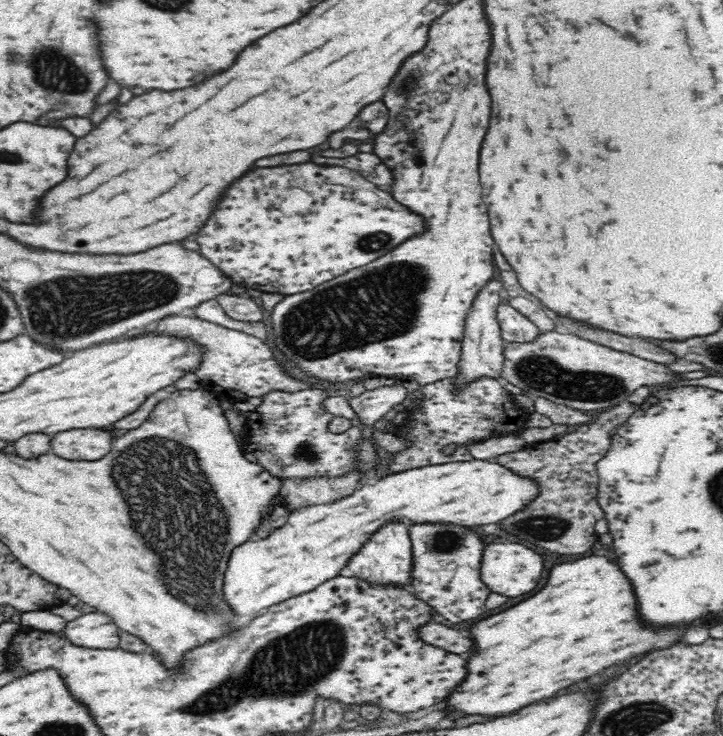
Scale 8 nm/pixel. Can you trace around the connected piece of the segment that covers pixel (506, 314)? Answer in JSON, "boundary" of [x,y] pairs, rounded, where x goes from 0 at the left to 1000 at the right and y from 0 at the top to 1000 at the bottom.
{"boundary":[[[700,409],[687,418],[686,432],[698,466],[730,466],[748,454],[747,447],[729,429],[719,427]]]}

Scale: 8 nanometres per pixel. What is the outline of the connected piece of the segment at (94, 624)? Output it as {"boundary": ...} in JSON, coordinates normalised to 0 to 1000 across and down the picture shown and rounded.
{"boundary":[[[136,830],[94,844],[84,861],[102,878],[126,882],[159,882],[166,872],[160,846]]]}

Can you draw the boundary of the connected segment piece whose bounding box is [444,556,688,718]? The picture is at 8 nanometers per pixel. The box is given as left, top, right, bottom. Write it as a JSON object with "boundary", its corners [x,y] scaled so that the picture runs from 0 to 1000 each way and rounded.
{"boundary":[[[811,755],[811,758],[802,758],[797,764],[777,764],[777,766],[769,766],[763,774],[761,774],[761,785],[755,791],[755,796],[739,807],[736,813],[692,832],[686,833],[672,840],[668,840],[651,849],[653,856],[649,855],[651,863],[656,864],[658,870],[658,880],[653,889],[642,889],[642,895],[645,895],[645,909],[647,909],[647,916],[642,918],[642,927],[617,948],[617,966],[631,967],[631,965],[638,965],[642,967],[642,973],[649,970],[665,970],[667,973],[680,973],[683,976],[685,970],[694,970],[694,967],[707,967],[711,965],[718,965],[736,957],[740,951],[747,951],[748,948],[766,947],[769,940],[786,935],[790,929],[797,929],[797,927],[805,927],[805,924],[813,924],[819,918],[830,918],[835,916],[838,910],[844,908],[855,908],[855,905],[863,905],[873,899],[874,894],[882,894],[882,891],[891,891],[896,886],[905,886],[905,883],[916,883],[916,880],[924,880],[935,872],[943,871],[943,864],[949,859],[952,851],[946,853],[905,853],[905,851],[893,851],[885,840],[885,829],[882,829],[882,815],[880,815],[880,807],[877,807],[877,799],[874,799],[874,791],[869,788],[869,783],[858,774],[858,769],[852,764],[844,764],[841,758],[835,755]]]}

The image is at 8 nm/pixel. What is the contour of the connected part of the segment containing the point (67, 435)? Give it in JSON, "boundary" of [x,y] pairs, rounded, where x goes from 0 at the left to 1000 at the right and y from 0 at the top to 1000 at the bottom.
{"boundary":[[[100,583],[77,590],[72,598],[75,617],[91,622],[91,625],[138,625],[144,622],[155,609],[155,592],[141,583]]]}

